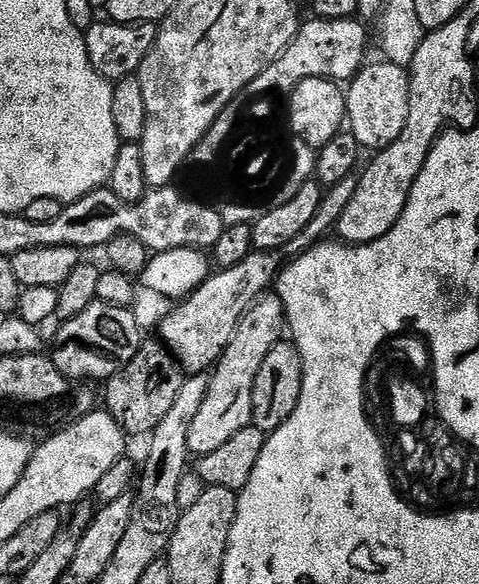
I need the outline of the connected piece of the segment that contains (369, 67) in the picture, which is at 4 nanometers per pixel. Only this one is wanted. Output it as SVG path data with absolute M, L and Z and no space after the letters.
M383 59L381 63L366 64L363 69L353 77L348 84L345 96L347 99L347 125L353 133L359 145L370 151L384 149L390 143L396 141L397 137L405 129L405 122L409 119L409 83L410 74L401 65L393 64Z

